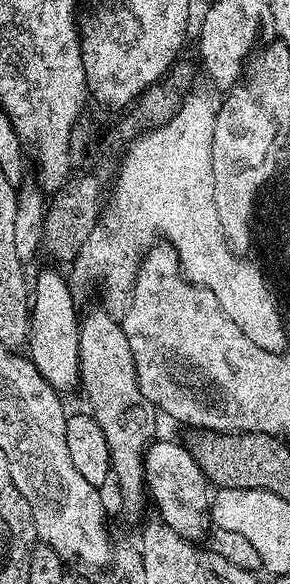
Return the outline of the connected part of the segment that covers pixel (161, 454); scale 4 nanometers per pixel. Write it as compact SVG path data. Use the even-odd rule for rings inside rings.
M160 440L150 444L146 452L146 487L152 501L155 500L160 521L184 540L197 544L212 529L211 485L184 443Z

